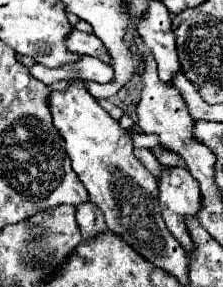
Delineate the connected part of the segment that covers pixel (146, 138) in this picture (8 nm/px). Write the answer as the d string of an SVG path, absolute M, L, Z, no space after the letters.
M133 132L133 146L135 146L135 148L153 148L153 146L157 146L157 136L135 134L135 132Z

